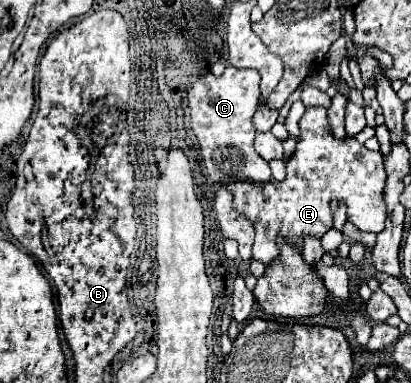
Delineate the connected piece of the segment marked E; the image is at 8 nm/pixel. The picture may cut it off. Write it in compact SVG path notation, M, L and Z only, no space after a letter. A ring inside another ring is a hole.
M325 107L307 109L299 121L299 129L301 135L297 139L295 153L287 161L287 177L283 181L271 181L263 185L263 189L251 181L227 183L227 189L233 195L233 207L255 227L253 259L263 265L271 265L279 257L277 237L283 237L303 249L307 235L321 237L332 228L330 202L333 199L345 201L347 221L357 229L371 233L383 231L383 185L387 177L383 169L383 155L379 151L369 151L355 137L335 139L335 135L331 135Z

